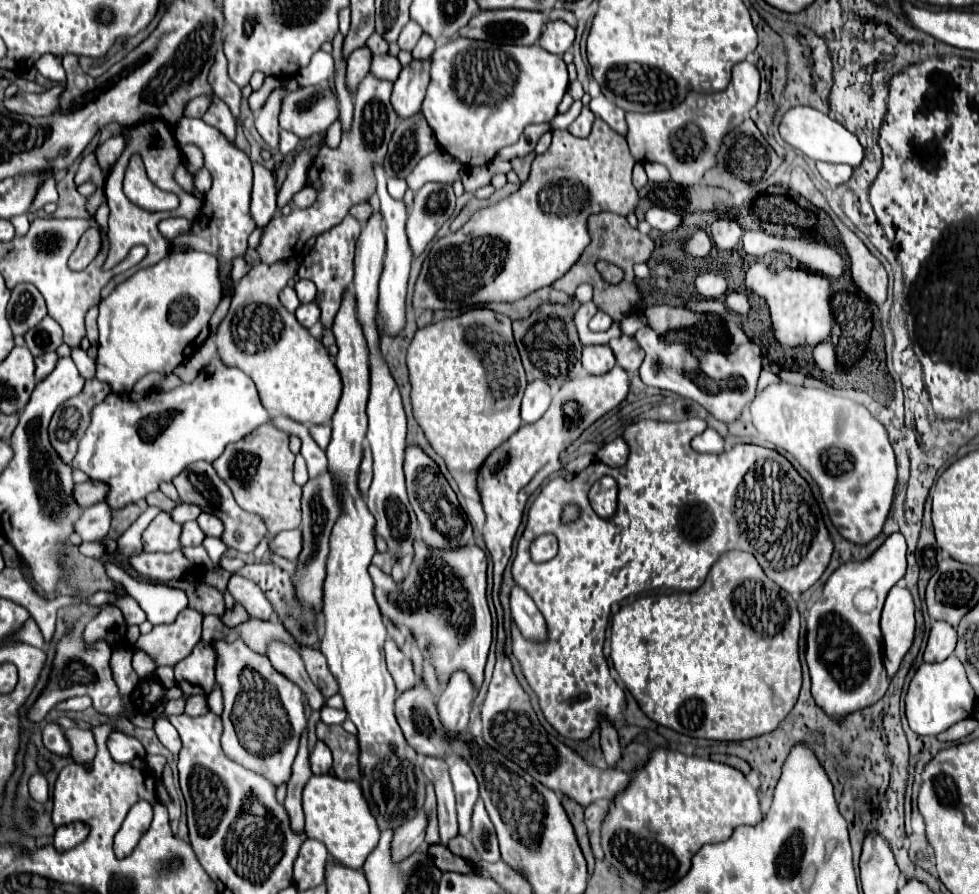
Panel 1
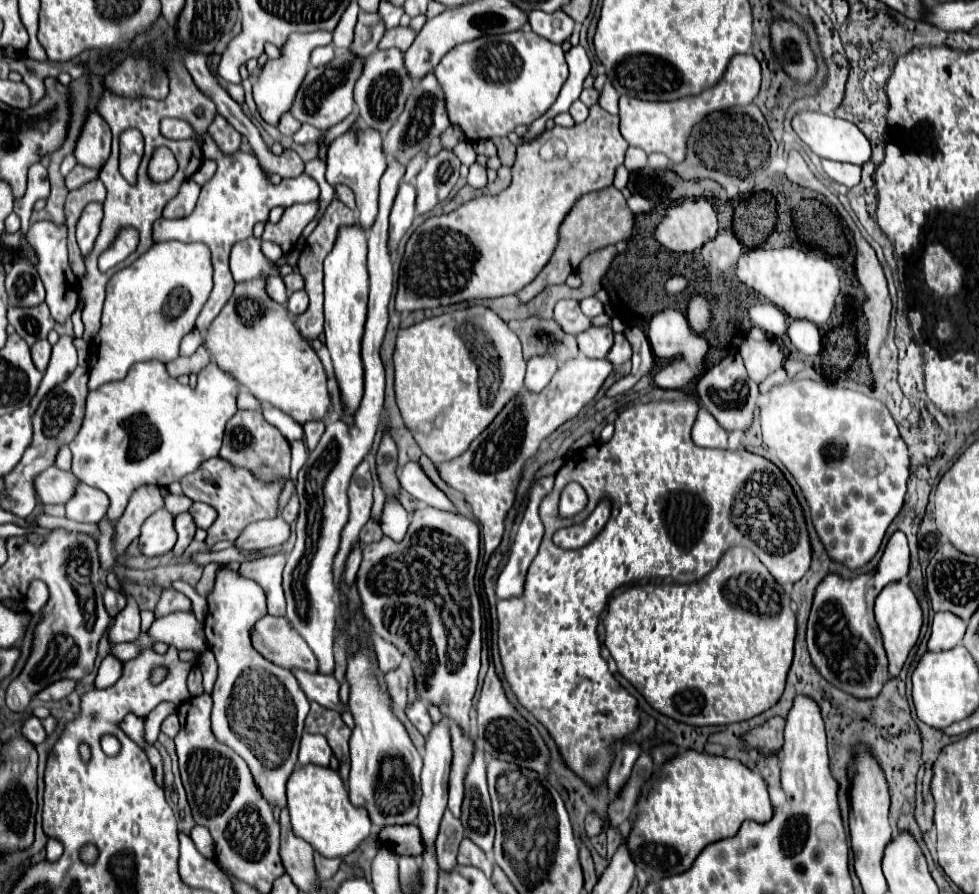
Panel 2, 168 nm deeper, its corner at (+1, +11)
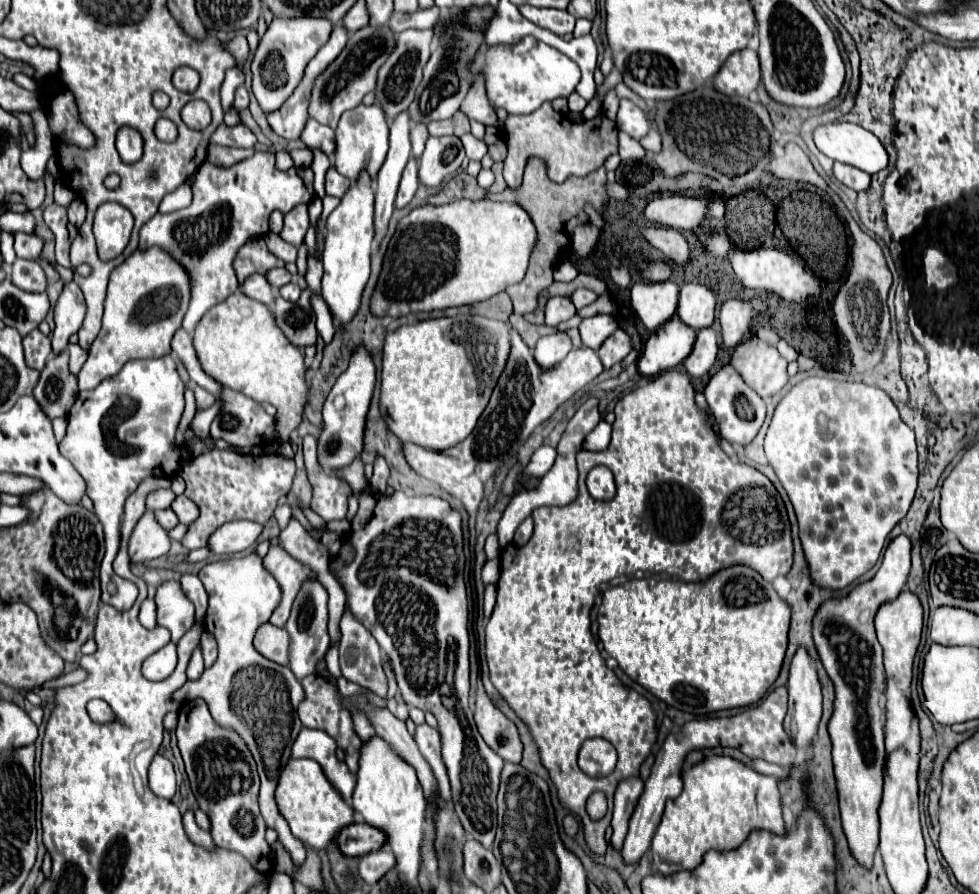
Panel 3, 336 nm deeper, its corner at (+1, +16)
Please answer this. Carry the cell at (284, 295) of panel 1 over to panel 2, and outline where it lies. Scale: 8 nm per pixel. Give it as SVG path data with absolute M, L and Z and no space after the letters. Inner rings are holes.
M272 275L272 277L268 277L268 281L266 281L266 291L268 291L268 295L270 295L274 301L278 301L280 305L286 305L286 303L288 303L288 291L286 291L286 285L284 285L282 275Z

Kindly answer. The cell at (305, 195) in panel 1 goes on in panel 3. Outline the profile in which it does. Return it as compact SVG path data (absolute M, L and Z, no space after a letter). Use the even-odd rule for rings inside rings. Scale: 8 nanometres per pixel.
M360 104L358 108L344 112L336 128L336 142L338 142L338 148L334 152L334 166L340 174L344 174L350 180L356 180L358 174L364 168L368 168L370 176L374 178L388 152L388 122L380 104L372 104L372 106Z

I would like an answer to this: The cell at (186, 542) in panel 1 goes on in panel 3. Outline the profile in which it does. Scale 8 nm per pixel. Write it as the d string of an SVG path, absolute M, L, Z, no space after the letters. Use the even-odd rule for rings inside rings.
M170 508L160 510L160 512L154 512L154 516L156 516L156 522L158 522L162 528L166 528L166 530L170 530L170 528L174 528L174 526L178 524L178 518L176 518L176 514L174 514Z

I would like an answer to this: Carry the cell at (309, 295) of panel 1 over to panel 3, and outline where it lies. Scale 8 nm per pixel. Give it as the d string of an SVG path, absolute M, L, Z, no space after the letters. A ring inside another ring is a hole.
M272 268L270 272L266 272L266 280L274 286L274 288L280 288L284 284L288 284L292 280L290 272L286 268Z

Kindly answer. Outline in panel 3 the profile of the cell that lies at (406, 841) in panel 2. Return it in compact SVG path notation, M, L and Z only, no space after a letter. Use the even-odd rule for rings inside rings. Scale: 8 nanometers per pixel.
M354 822L352 826L340 830L340 834L336 836L336 844L344 856L360 858L372 850L378 850L384 844L384 834L370 824Z

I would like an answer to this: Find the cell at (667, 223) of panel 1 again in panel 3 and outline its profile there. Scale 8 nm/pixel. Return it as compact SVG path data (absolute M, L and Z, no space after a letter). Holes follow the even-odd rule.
M608 182L606 192L608 192L610 198L616 198L616 200L626 200L628 198L628 190L618 182Z

